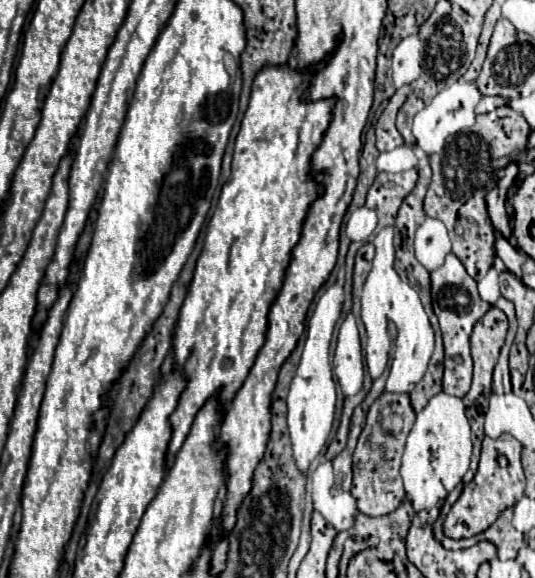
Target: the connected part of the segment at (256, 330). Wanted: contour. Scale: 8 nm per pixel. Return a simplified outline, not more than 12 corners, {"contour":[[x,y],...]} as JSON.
{"contour":[[263,68],[173,330],[167,460],[265,342],[335,100]]}

